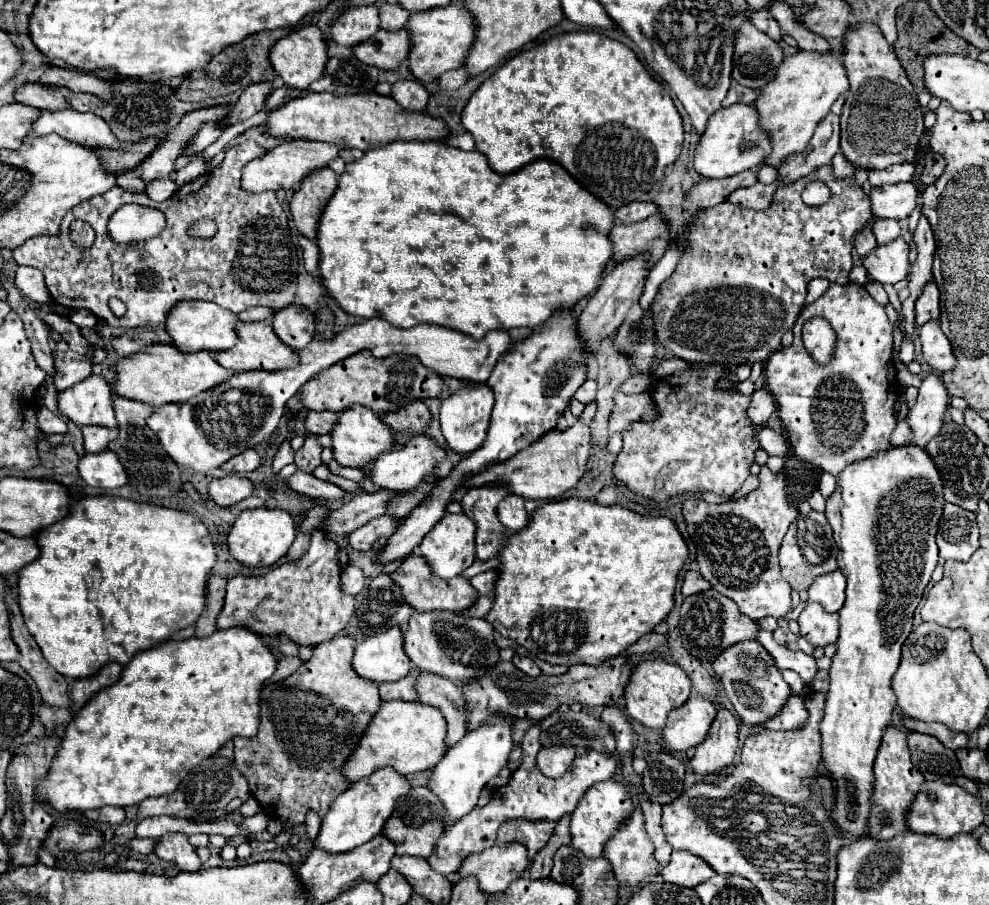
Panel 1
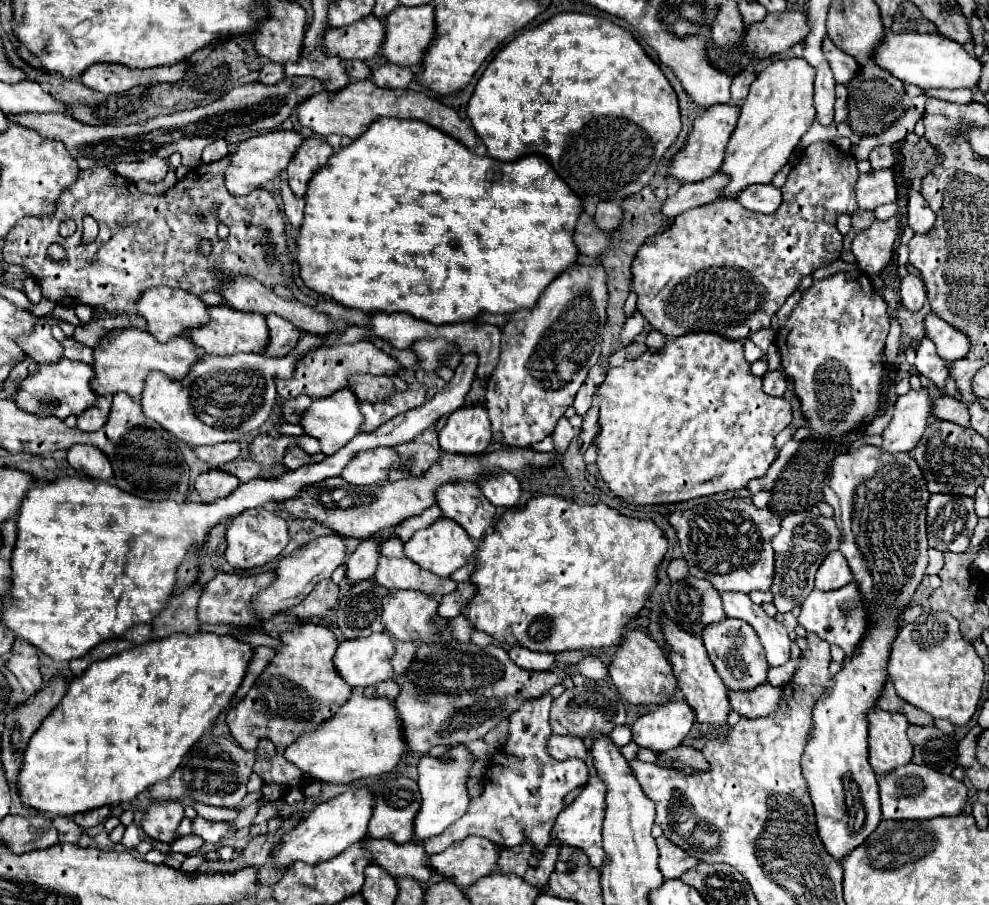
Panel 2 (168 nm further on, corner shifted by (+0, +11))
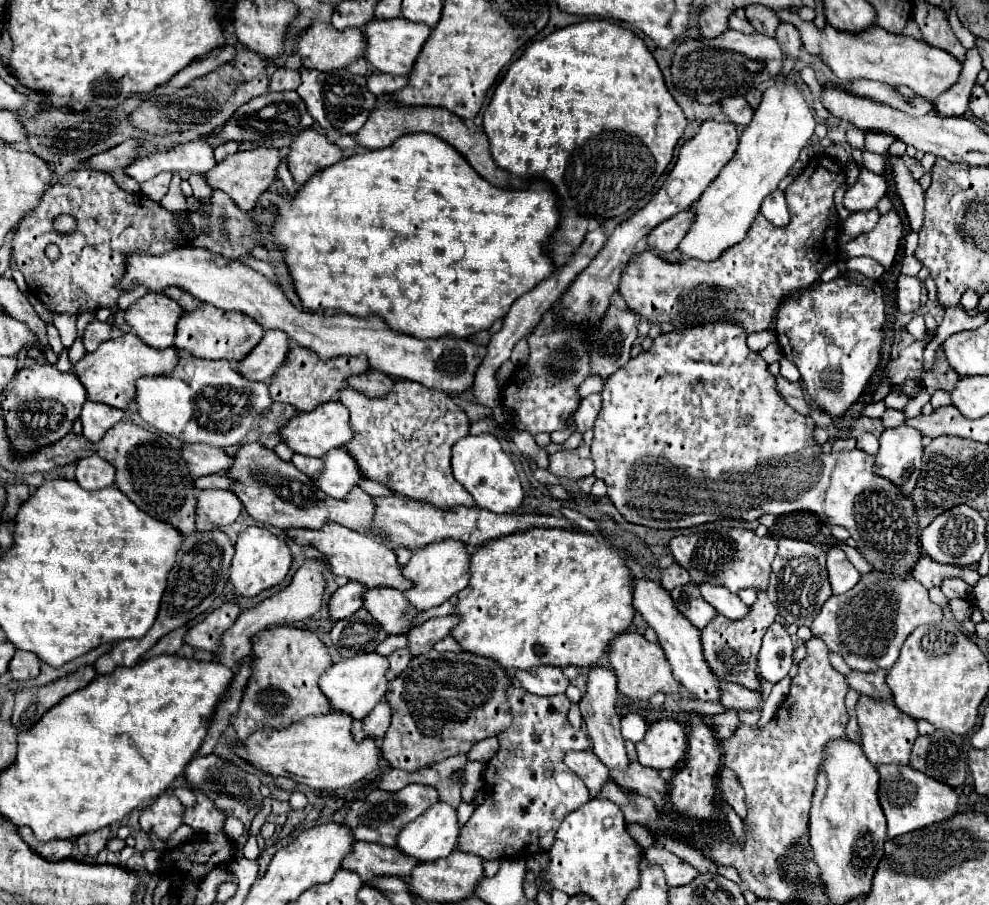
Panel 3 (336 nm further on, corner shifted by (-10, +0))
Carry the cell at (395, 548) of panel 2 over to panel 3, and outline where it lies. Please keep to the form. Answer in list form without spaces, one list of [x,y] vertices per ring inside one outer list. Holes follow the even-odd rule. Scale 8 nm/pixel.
[[[326,523],[322,529],[290,529],[288,535],[294,537],[300,545],[314,545],[320,549],[334,575],[344,575],[348,579],[364,583],[366,587],[394,587],[398,591],[408,591],[414,587],[414,583],[402,575],[402,567],[398,565],[394,551],[382,541],[376,541],[372,535],[356,533],[336,523]]]

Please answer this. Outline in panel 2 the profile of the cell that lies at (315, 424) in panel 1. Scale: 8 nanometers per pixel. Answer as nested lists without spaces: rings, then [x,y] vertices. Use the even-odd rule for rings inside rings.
[[[298,396],[294,400],[280,400],[278,403],[282,410],[282,414],[288,423],[296,424],[300,414],[310,406],[310,398],[308,396]]]

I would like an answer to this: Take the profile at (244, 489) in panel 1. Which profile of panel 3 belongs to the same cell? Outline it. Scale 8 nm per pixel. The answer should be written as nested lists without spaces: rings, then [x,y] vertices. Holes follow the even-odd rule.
[[[206,489],[198,493],[196,511],[200,515],[206,515],[216,527],[226,527],[238,519],[242,503],[228,489]]]

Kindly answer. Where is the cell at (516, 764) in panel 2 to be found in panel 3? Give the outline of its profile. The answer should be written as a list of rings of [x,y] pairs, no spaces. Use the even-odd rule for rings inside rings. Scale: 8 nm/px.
[[[510,685],[508,699],[510,699],[514,719],[510,727],[502,735],[498,735],[500,751],[486,767],[484,803],[474,809],[472,817],[462,827],[462,833],[458,837],[460,851],[476,853],[484,859],[504,859],[504,857],[522,855],[524,851],[546,853],[556,839],[556,831],[562,819],[590,801],[590,793],[586,791],[582,779],[563,763],[563,756],[566,752],[580,750],[580,748],[584,751],[590,748],[586,733],[582,733],[580,729],[574,729],[568,723],[570,699],[566,695],[552,695],[552,697],[542,699],[540,695],[530,695],[528,691],[522,691],[522,687],[518,685]]]

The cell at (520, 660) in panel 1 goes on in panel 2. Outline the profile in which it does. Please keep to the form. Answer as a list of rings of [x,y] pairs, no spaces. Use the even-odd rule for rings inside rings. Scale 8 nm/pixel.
[[[510,648],[508,652],[510,660],[524,668],[524,670],[532,670],[532,672],[546,672],[556,664],[556,656],[548,654],[548,652],[528,652],[528,648]]]

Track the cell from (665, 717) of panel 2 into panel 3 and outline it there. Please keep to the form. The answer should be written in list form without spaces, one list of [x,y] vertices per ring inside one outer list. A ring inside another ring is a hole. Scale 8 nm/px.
[[[660,719],[652,723],[646,737],[636,743],[638,761],[654,769],[670,769],[678,759],[686,757],[688,731],[676,719]]]

